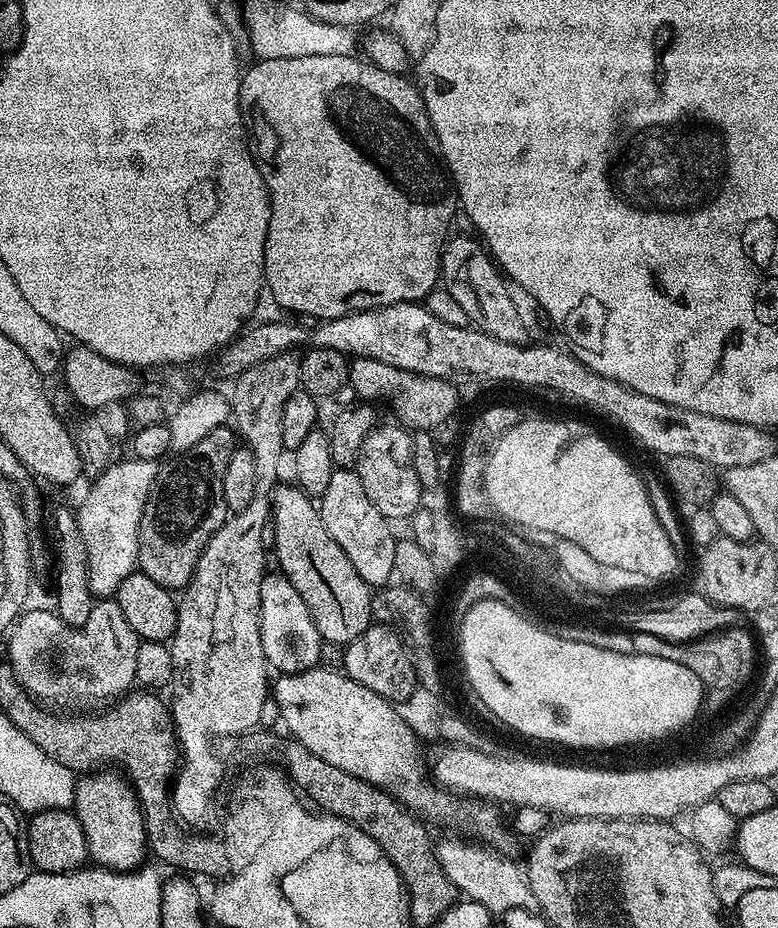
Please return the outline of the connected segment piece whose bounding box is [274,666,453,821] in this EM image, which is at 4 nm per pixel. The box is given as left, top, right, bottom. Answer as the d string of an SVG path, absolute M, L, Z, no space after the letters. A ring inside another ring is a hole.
M319 666L293 676L277 675L274 680L274 704L275 700L291 739L306 746L306 750L318 754L318 758L330 762L330 766L338 766L338 770L346 770L346 774L354 774L354 778L362 778L366 783L384 789L393 800L413 814L419 814L429 821L447 818L453 797L435 783L424 782L426 764L420 761L416 746L418 737L408 727L395 703L352 681L343 671Z

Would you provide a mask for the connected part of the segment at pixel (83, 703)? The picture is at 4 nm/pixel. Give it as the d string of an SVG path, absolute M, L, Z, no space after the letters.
M104 598L93 603L92 612L81 628L67 625L52 610L43 612L42 609L36 608L33 612L27 612L17 619L7 633L6 660L11 664L18 682L22 682L22 686L32 695L36 703L53 710L88 710L93 706L115 701L136 684L134 662L138 658L138 637L134 634L134 630L130 630L130 622L122 618L122 610L117 606L115 599Z

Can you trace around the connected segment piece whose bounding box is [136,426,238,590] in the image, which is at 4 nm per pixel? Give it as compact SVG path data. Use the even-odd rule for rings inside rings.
M223 426L203 438L196 446L191 446L168 469L161 471L152 485L152 492L144 507L140 519L140 533L138 534L139 571L146 574L146 578L154 578L158 586L169 590L183 590L188 587L190 578L196 569L198 558L202 550L208 545L208 539L214 535L230 513L226 506L226 498L222 494L222 478L226 478L226 466L230 462L232 453L237 447L238 440L233 429Z

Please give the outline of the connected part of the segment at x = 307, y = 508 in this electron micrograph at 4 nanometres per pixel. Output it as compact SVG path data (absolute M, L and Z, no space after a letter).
M281 483L272 492L270 544L271 547L272 544L276 547L279 571L283 572L284 577L294 586L294 590L302 594L302 602L306 602L306 610L310 610L314 626L318 626L321 641L347 646L373 623L373 589L358 574L358 570L350 566L350 558L346 558L342 546L338 546L334 538L330 538L330 530L326 530L326 522L322 522L317 501L307 496L295 483Z

